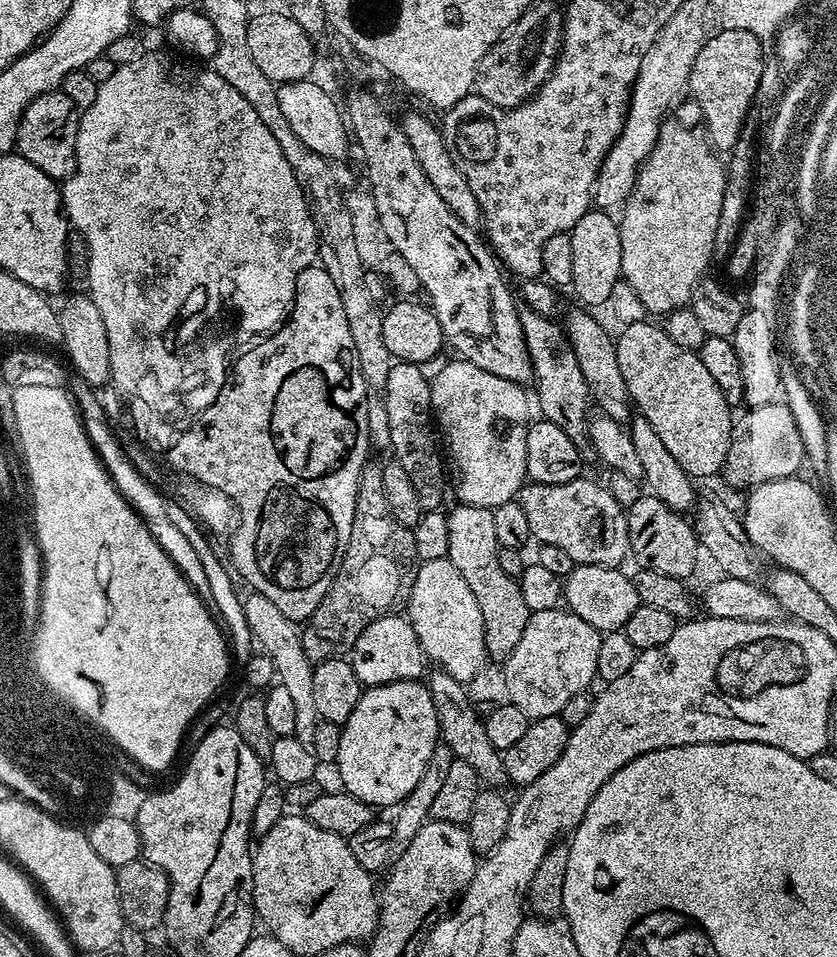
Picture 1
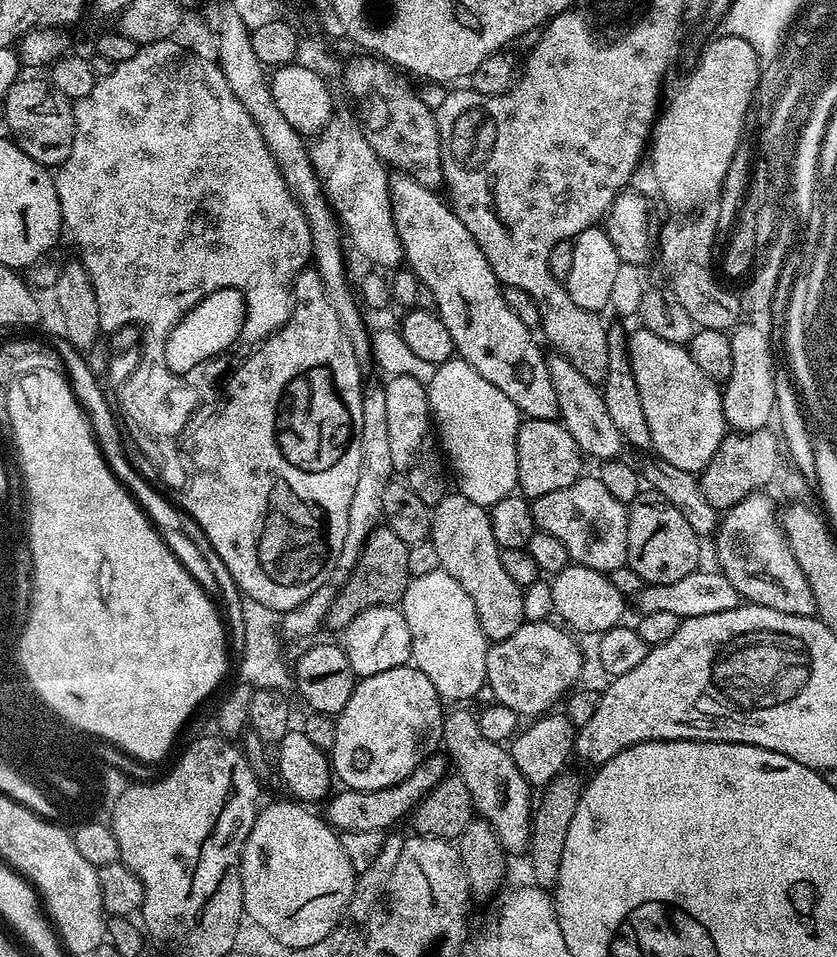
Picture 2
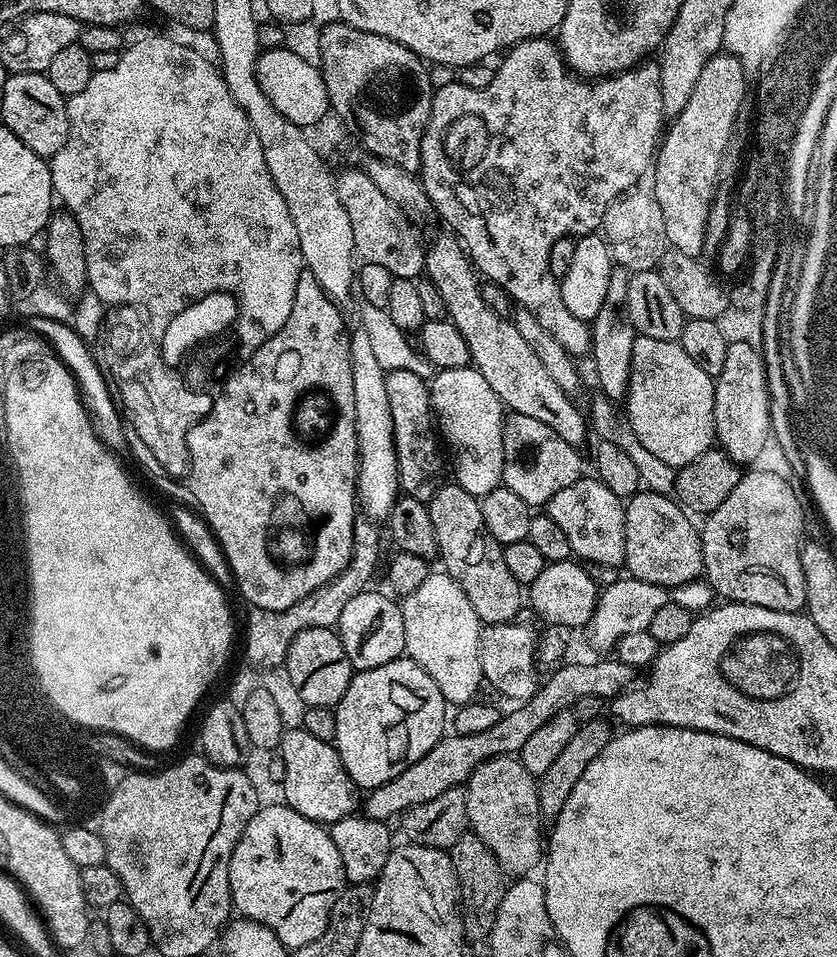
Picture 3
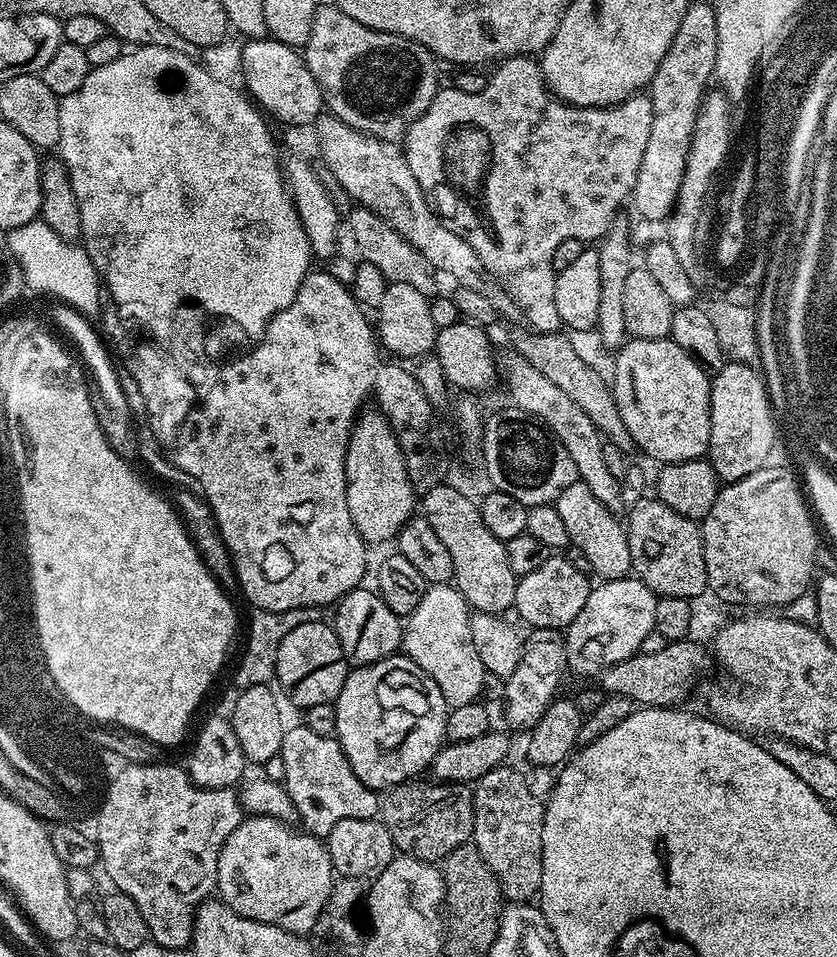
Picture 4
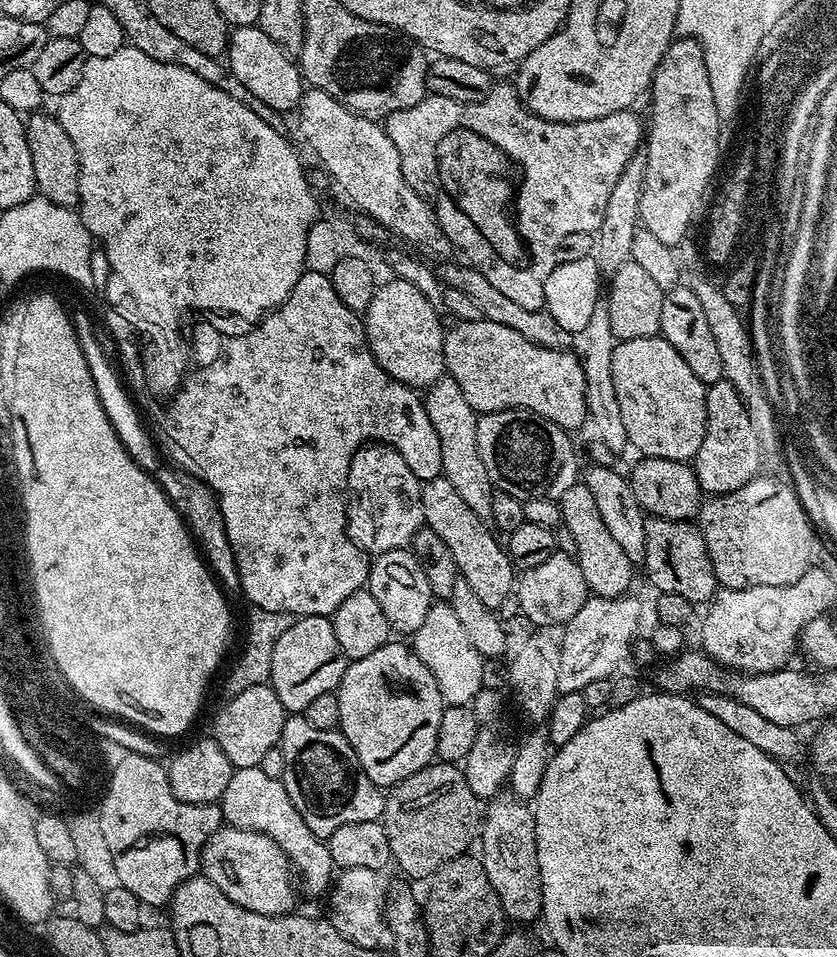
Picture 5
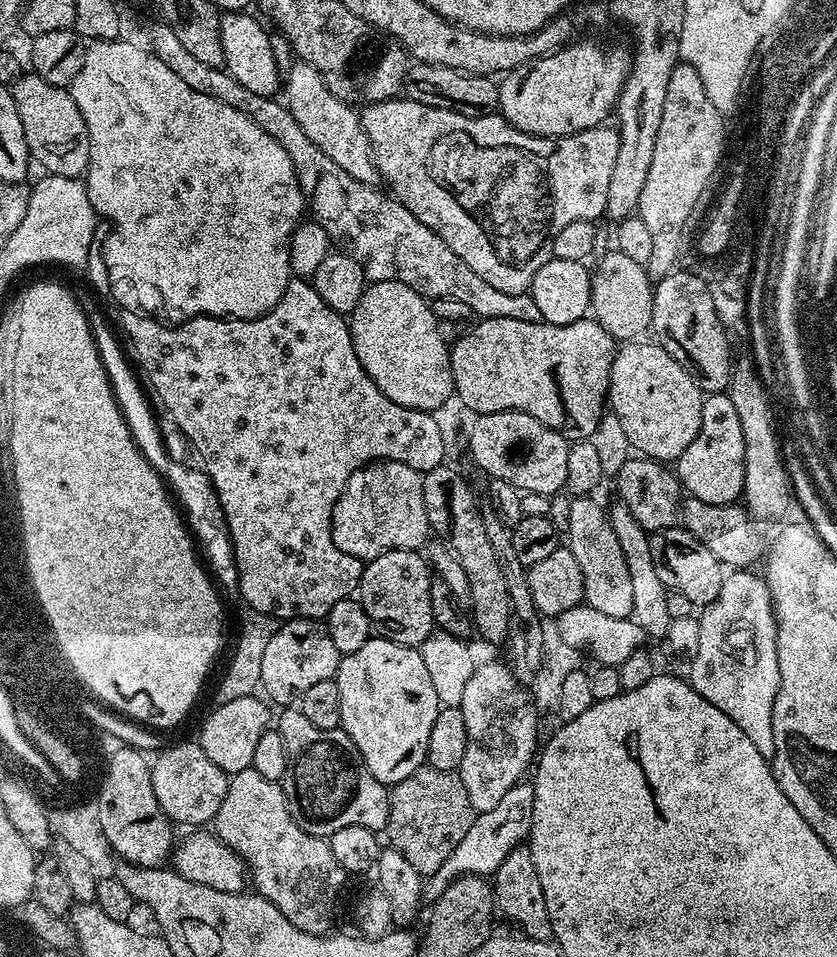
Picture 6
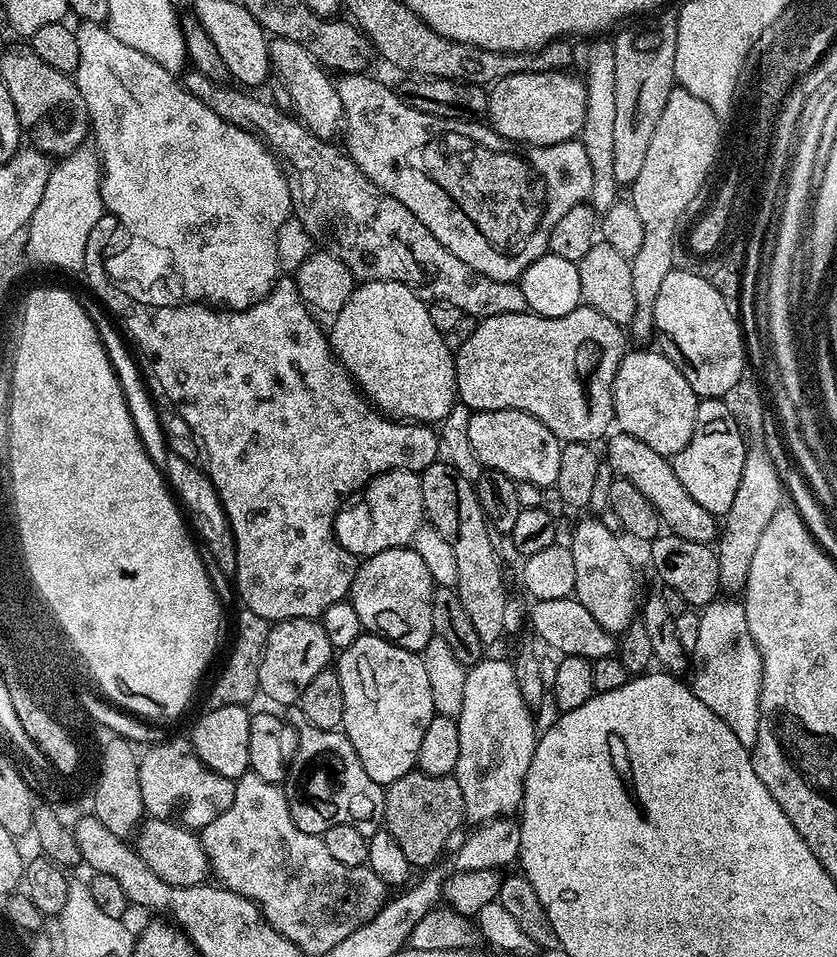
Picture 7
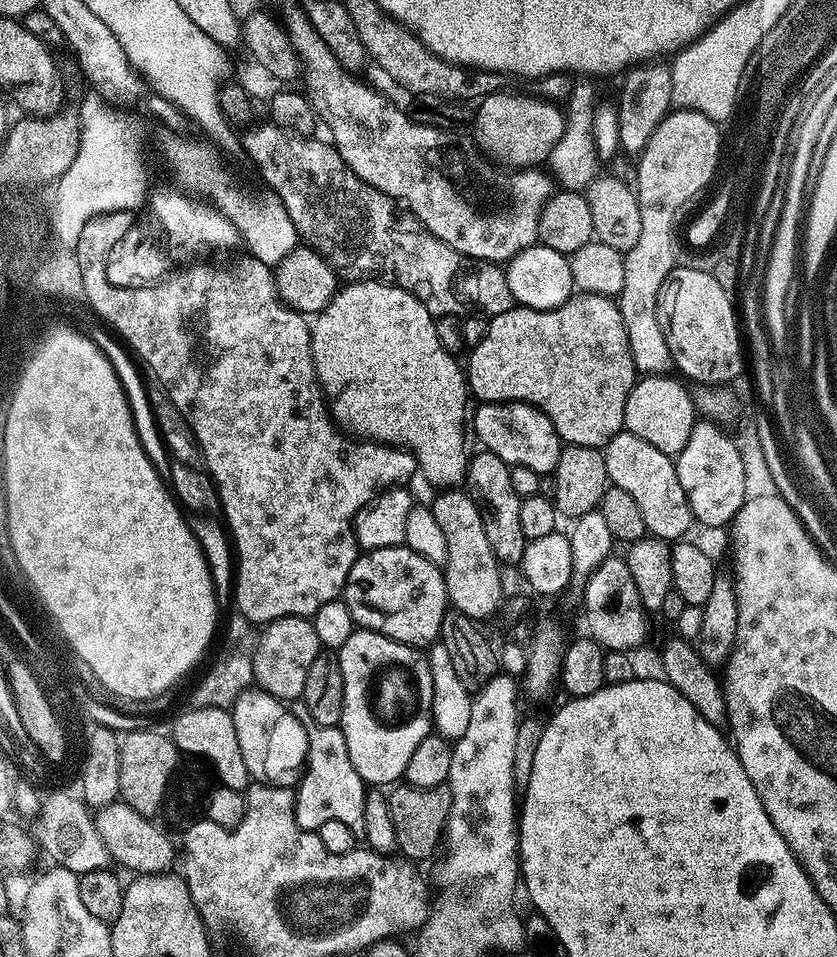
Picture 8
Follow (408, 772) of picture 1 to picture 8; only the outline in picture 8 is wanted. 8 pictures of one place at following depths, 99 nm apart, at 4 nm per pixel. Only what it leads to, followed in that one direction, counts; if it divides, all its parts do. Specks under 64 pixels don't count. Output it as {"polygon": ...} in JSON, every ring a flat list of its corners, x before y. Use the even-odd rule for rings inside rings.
{"polygon":[[357,630,338,650,344,683,339,727,350,750,350,762,365,785,392,786,403,777,418,742,432,731,432,695,427,655,377,632]]}

